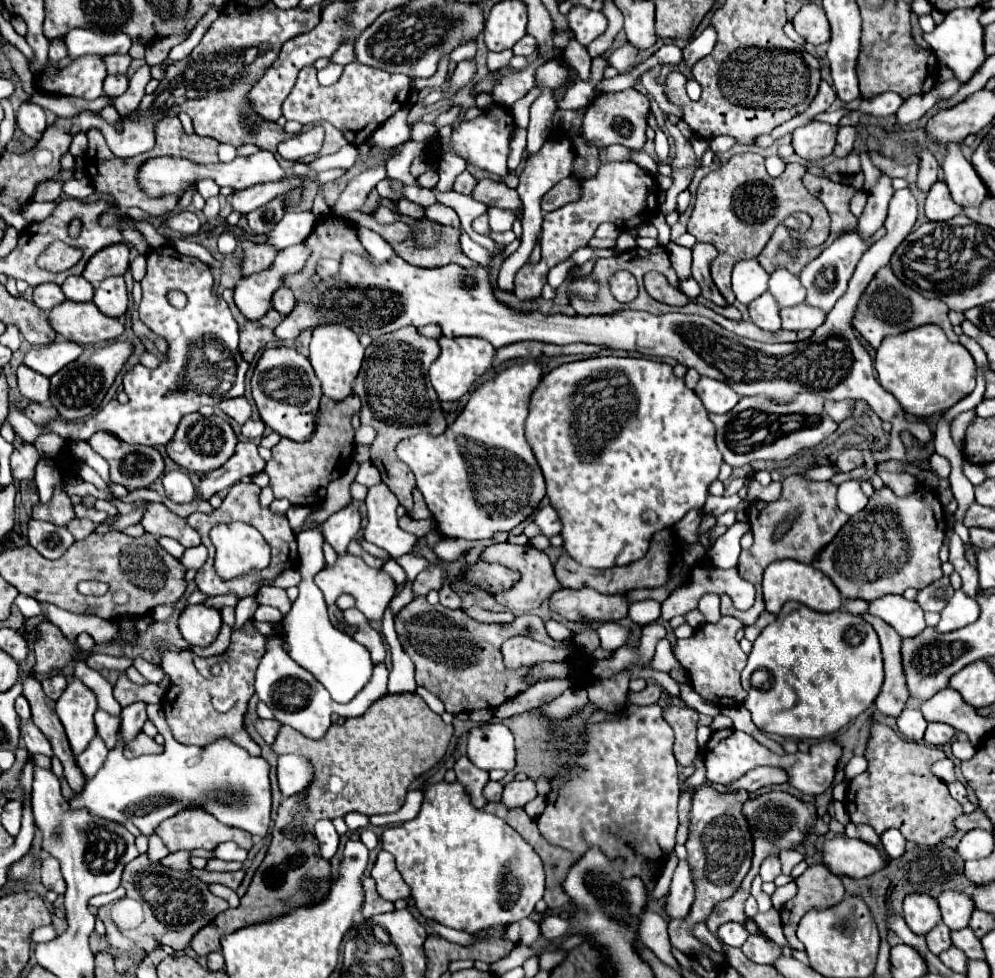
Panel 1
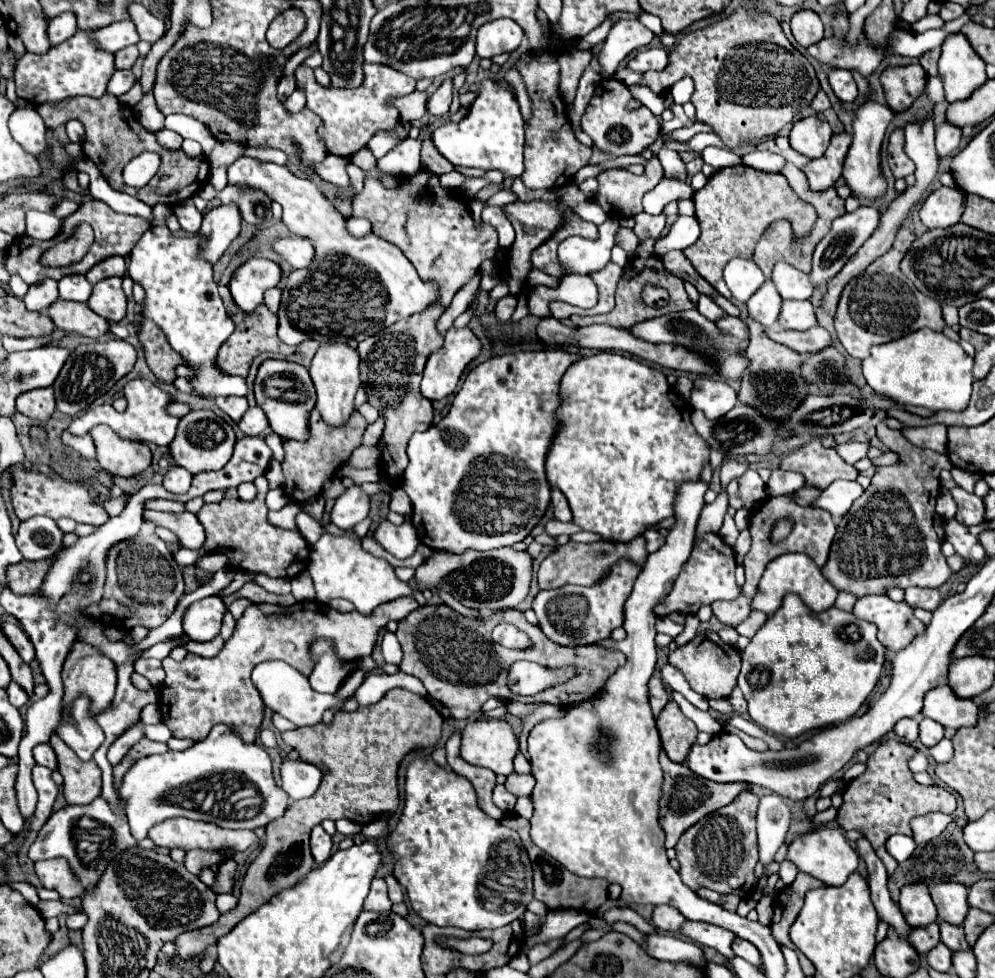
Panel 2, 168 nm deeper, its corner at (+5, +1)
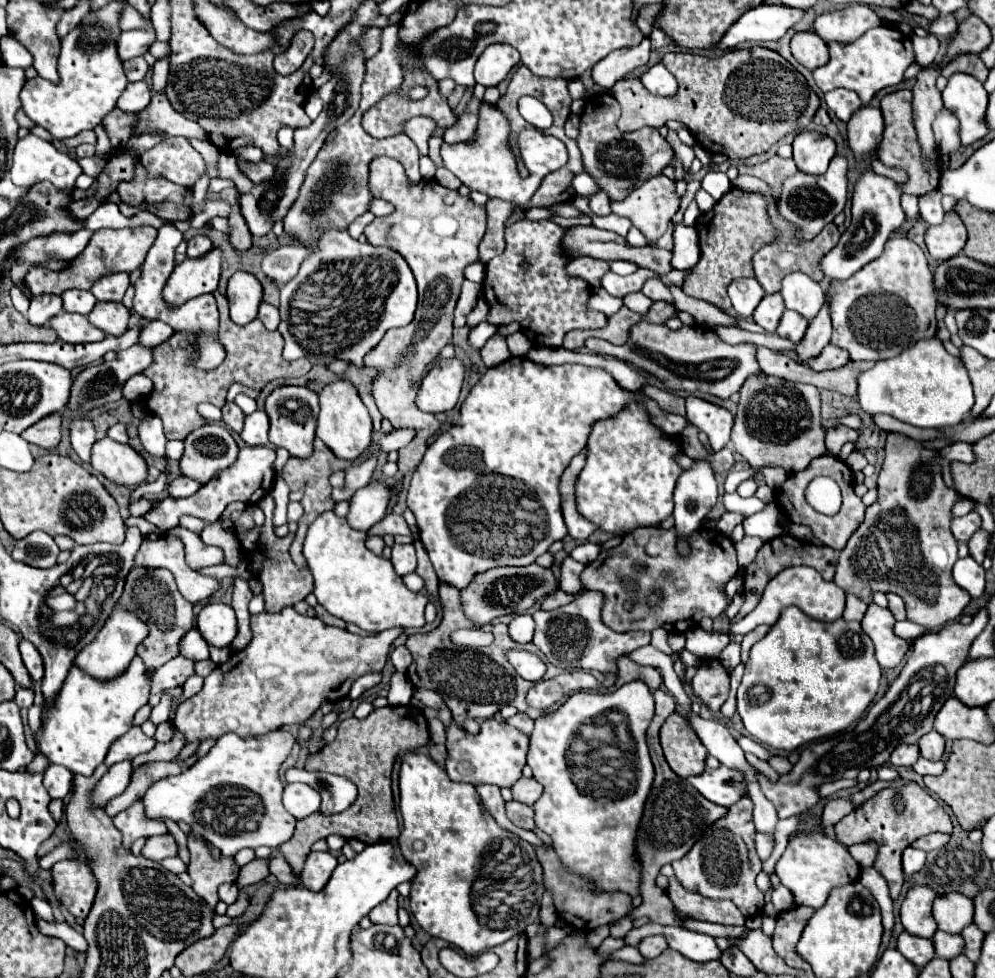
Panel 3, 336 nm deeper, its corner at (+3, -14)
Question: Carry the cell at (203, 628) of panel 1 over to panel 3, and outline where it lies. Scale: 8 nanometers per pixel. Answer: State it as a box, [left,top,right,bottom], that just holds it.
[197,603,237,647]

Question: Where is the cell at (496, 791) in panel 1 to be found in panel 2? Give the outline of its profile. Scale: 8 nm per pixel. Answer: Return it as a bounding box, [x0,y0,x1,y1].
[493,784,517,812]

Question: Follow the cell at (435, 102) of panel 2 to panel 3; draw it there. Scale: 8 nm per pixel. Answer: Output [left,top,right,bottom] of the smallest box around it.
[405,117,435,155]

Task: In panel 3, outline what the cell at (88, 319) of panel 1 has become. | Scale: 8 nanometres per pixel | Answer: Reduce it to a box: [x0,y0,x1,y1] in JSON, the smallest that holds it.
[51,313,105,343]

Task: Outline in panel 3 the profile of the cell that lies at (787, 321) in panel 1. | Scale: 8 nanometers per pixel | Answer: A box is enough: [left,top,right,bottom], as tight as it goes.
[777,311,807,343]

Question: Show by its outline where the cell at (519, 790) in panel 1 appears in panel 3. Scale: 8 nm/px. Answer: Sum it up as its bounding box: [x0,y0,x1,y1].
[511,777,543,805]

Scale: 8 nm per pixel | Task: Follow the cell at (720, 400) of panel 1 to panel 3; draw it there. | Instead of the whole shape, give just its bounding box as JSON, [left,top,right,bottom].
[687,395,733,451]

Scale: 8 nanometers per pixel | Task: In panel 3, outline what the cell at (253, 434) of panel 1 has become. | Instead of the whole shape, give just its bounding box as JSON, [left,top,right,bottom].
[241,411,269,447]

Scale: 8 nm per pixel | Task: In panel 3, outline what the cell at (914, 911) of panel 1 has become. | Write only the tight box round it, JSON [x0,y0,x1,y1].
[901,887,937,937]

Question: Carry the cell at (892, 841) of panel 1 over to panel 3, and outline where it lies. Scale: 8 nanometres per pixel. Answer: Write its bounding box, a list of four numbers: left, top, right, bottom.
[903,847,925,875]

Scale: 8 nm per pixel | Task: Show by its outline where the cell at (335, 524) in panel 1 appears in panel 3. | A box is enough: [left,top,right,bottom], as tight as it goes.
[347,481,389,531]

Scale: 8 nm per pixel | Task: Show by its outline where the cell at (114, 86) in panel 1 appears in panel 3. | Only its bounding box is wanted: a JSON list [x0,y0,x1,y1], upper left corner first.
[117,81,151,113]

